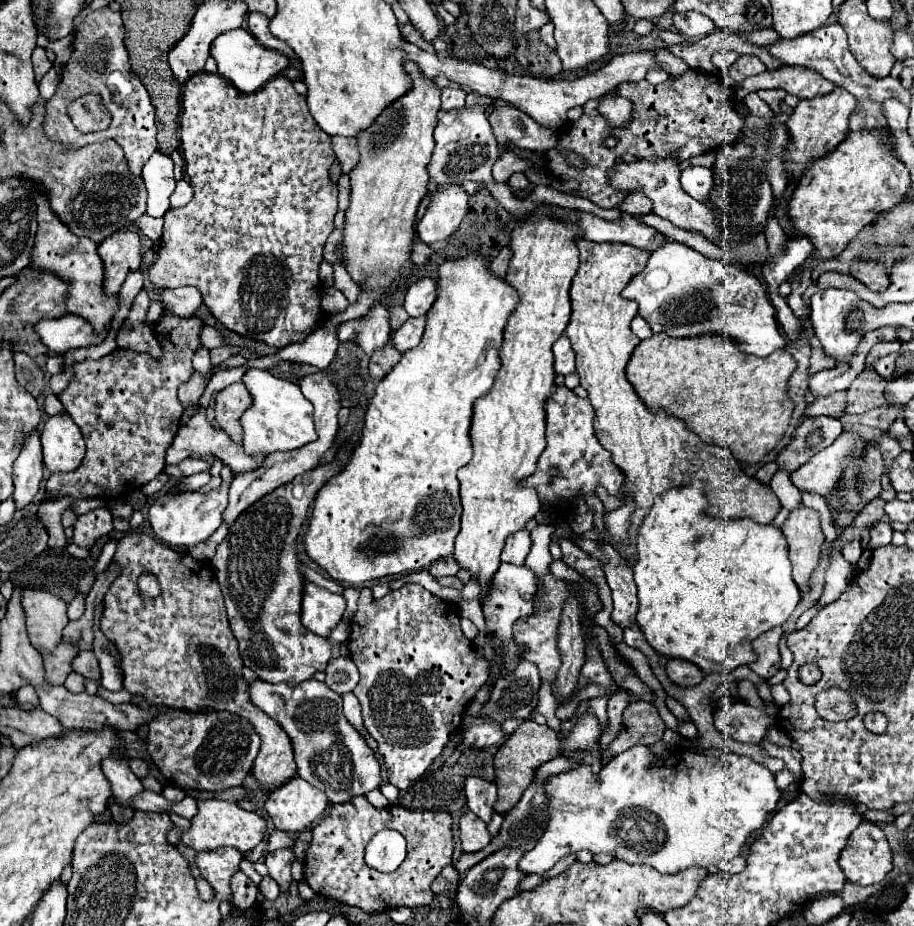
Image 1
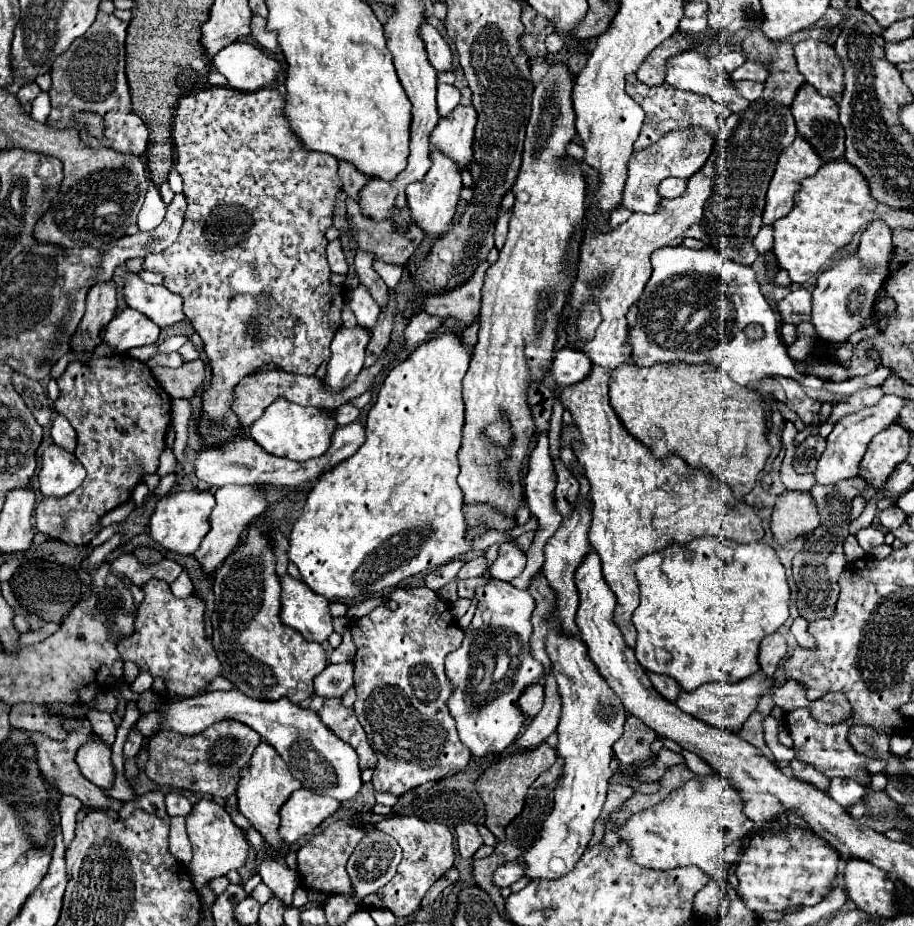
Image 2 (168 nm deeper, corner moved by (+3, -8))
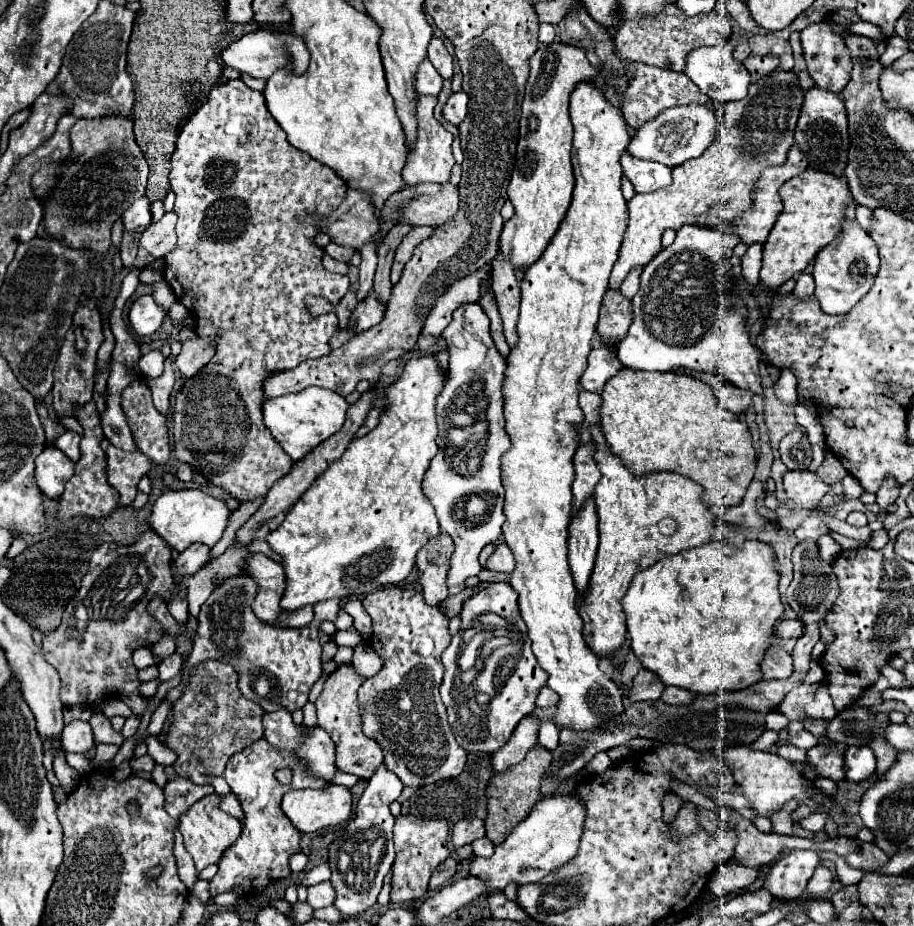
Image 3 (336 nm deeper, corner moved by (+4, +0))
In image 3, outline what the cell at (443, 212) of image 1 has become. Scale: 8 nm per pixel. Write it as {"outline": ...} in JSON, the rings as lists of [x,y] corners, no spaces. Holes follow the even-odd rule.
{"outline":[[[418,97],[418,141],[414,149],[408,153],[408,161],[402,169],[402,179],[406,185],[414,187],[418,183],[448,183],[450,181],[450,171],[454,167],[454,157],[452,157],[452,133],[448,133],[436,119],[434,119],[434,97]]]}

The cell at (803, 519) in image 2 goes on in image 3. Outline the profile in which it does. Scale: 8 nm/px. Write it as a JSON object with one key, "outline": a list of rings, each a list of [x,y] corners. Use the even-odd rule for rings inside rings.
{"outline":[[[788,471],[784,475],[784,491],[798,507],[820,509],[820,501],[826,495],[826,483],[810,471]]]}

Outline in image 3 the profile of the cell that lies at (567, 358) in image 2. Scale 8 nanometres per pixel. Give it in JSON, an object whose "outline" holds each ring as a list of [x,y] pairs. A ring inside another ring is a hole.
{"outline":[[[594,347],[588,355],[588,369],[580,377],[580,385],[586,391],[596,391],[600,393],[604,383],[620,371],[620,361],[612,355],[610,349],[606,347]]]}

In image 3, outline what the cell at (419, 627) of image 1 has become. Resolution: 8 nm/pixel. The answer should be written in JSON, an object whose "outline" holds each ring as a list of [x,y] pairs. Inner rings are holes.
{"outline":[[[384,587],[364,597],[364,609],[372,617],[372,635],[366,639],[366,645],[376,651],[382,659],[382,669],[366,679],[358,689],[360,715],[364,733],[374,739],[384,749],[384,765],[402,779],[404,785],[430,785],[440,779],[452,779],[462,773],[466,765],[466,751],[456,743],[450,725],[446,721],[446,709],[440,701],[438,687],[442,683],[444,667],[440,663],[442,651],[450,645],[450,619],[442,613],[440,607],[430,607],[422,599],[422,591],[416,589],[400,589],[400,587]]]}

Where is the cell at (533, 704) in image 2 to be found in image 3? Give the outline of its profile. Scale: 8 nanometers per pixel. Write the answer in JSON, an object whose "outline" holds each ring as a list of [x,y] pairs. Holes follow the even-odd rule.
{"outline":[[[542,687],[538,693],[538,699],[536,699],[536,705],[538,707],[554,707],[556,703],[558,703],[558,695],[550,687]]]}

